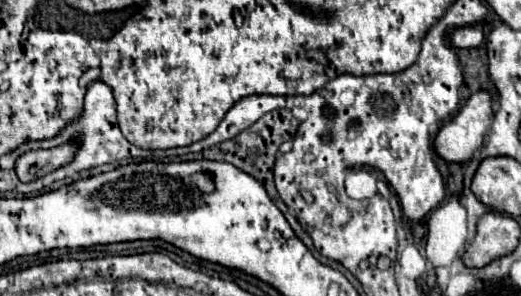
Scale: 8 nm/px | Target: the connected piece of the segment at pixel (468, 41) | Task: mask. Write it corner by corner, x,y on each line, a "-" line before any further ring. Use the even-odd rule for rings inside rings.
470,26
464,28
456,28
450,34
450,46
458,48
458,50
476,48
484,41
484,35
481,30
474,29

